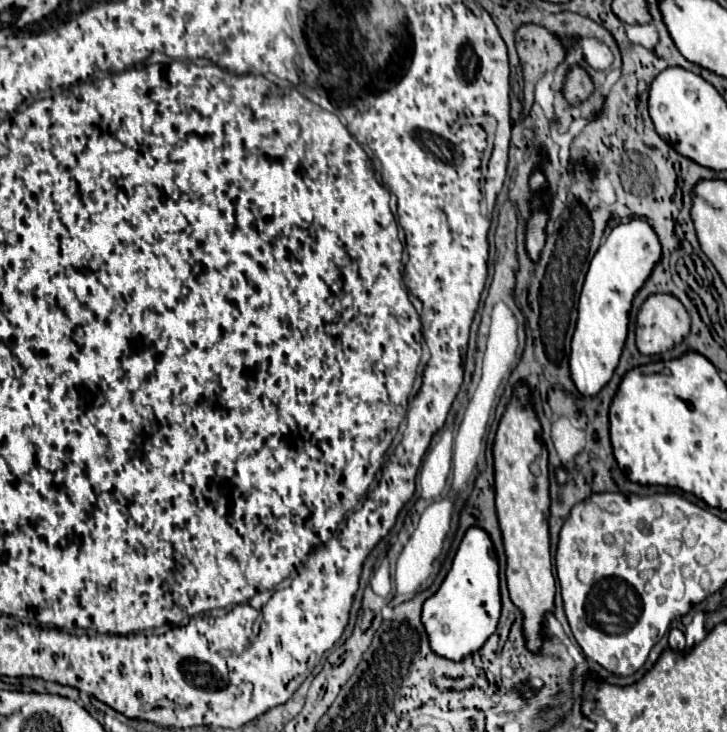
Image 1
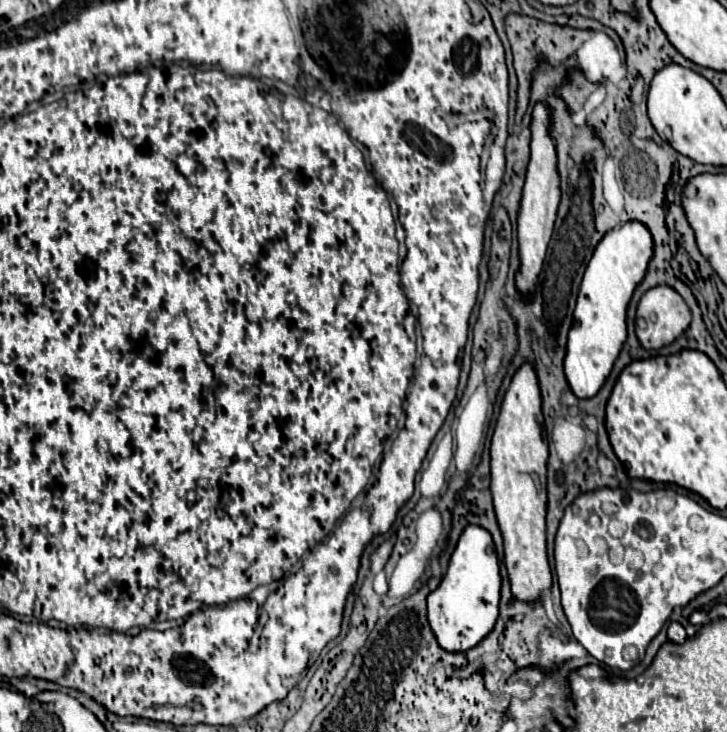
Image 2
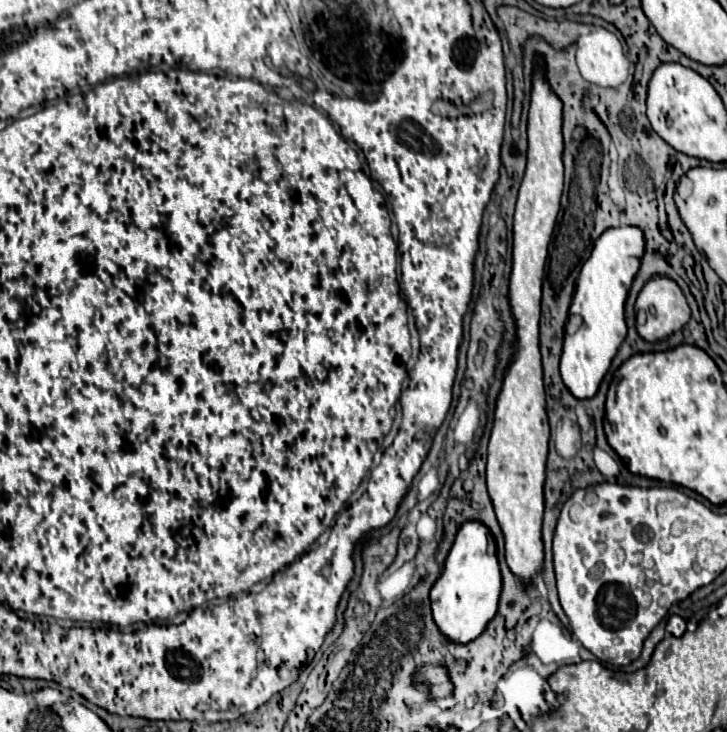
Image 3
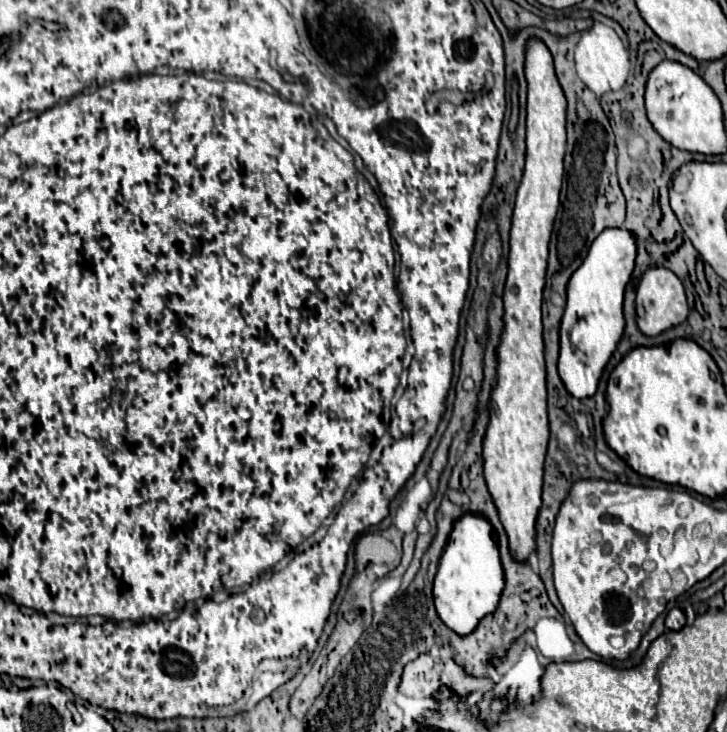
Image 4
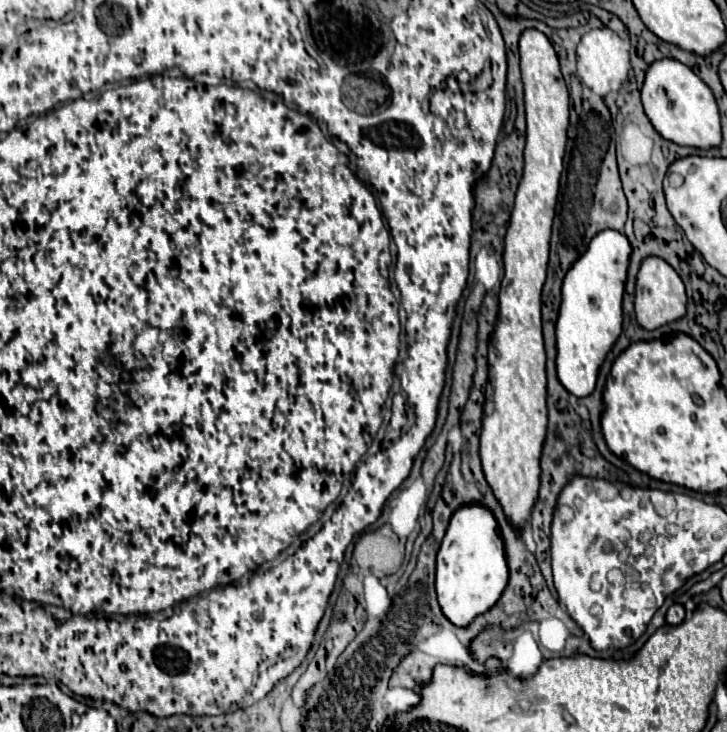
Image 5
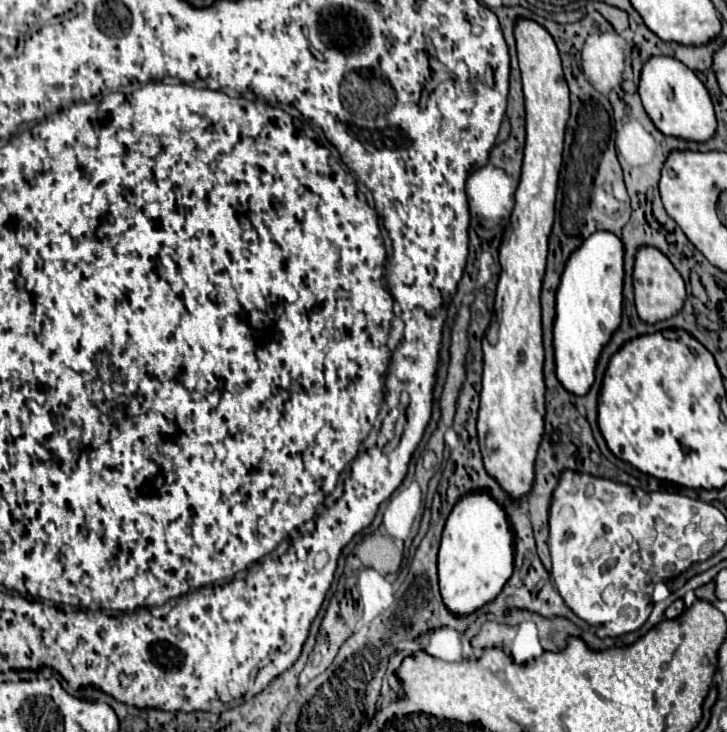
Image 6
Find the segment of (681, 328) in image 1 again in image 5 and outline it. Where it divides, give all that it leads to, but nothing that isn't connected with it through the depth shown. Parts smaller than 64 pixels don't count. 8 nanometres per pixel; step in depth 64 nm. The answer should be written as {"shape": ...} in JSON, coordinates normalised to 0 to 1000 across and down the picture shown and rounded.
{"shape":[[[891,350],[883,355],[878,383],[875,383],[875,437],[886,451],[905,451],[913,443],[922,443],[944,429],[944,399],[941,385],[930,374],[930,369],[902,350]]]}

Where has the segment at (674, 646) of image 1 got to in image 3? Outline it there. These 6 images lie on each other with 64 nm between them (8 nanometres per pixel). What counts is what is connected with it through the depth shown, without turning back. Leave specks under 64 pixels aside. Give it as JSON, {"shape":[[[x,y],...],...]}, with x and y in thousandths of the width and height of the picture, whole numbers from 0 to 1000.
{"shape":[[[922,842],[919,852],[916,852],[916,863],[922,863],[930,872],[935,872],[944,863],[944,850],[935,842]]]}

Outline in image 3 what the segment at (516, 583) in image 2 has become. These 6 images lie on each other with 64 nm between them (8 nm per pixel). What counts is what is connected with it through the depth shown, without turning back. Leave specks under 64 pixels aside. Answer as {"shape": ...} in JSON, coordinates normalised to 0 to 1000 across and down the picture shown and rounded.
{"shape":[[[740,96],[732,115],[726,156],[726,227],[715,254],[707,292],[707,342],[702,377],[704,429],[713,437],[713,486],[696,508],[691,536],[682,549],[680,582],[671,604],[671,675],[677,680],[688,721],[696,738],[696,768],[718,795],[735,795],[748,773],[746,705],[748,653],[754,623],[754,571],[746,525],[746,497],[740,478],[740,426],[746,404],[746,377],[754,333],[765,306],[773,268],[773,139],[759,128]]]}

